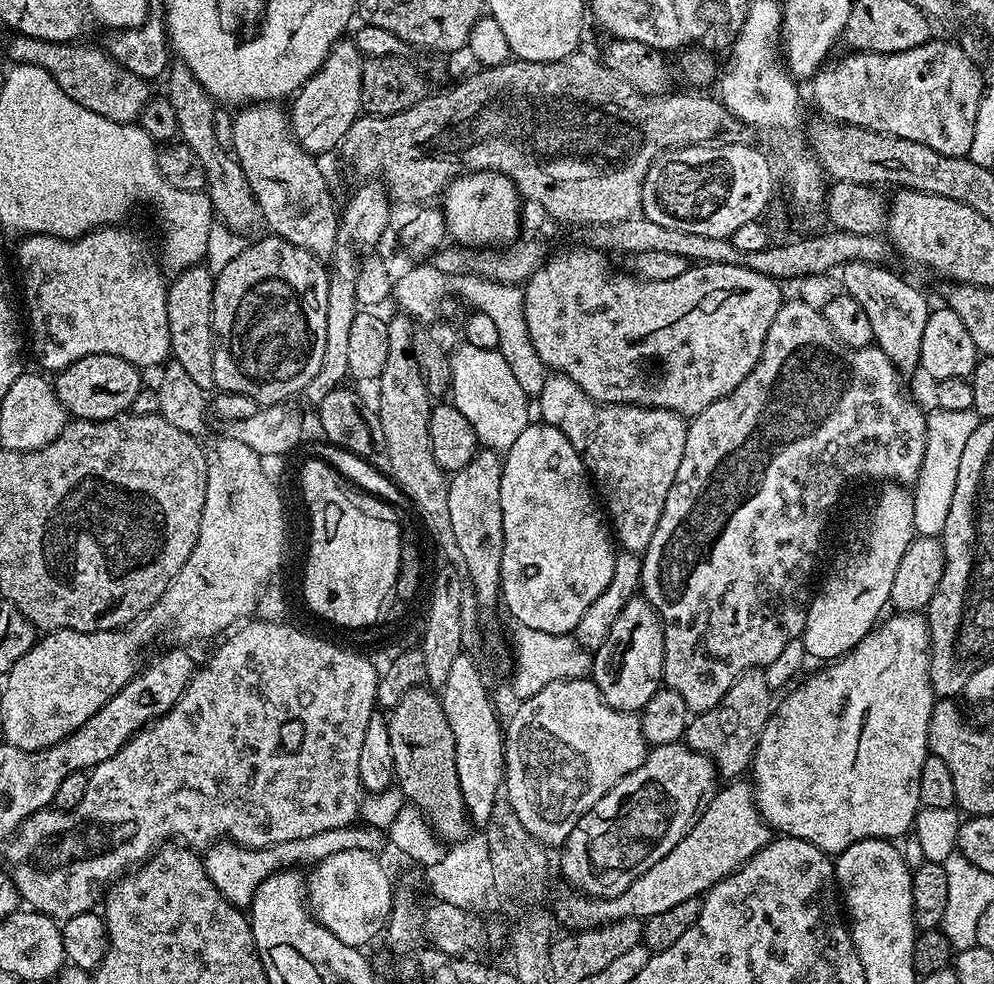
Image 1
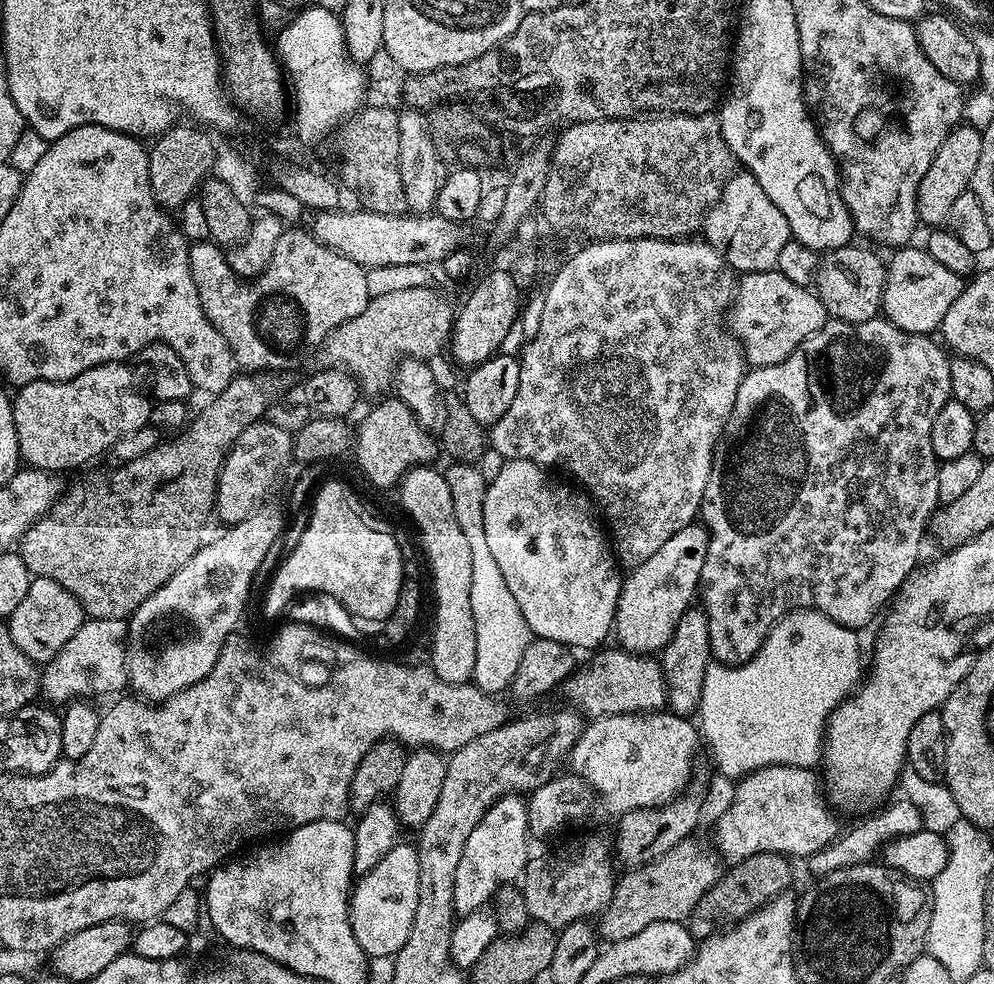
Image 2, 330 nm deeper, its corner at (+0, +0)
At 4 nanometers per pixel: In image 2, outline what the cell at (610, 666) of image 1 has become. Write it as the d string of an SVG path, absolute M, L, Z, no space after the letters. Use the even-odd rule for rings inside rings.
M703 523L682 526L678 534L670 534L666 543L646 562L631 569L623 577L620 597L616 603L614 640L621 649L633 654L659 653L669 642L678 626L678 618L693 607L700 588L702 562L706 562L708 530Z

